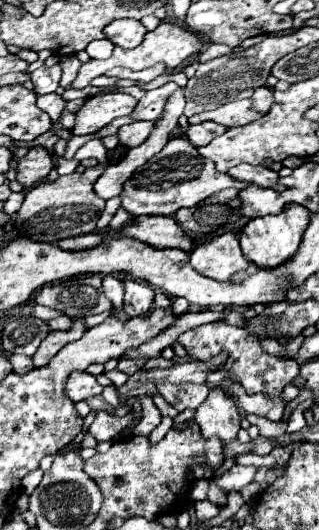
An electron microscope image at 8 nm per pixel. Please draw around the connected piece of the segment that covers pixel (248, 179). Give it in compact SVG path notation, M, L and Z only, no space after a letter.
M236 165L232 167L232 171L228 171L228 175L236 181L242 181L246 185L258 185L258 187L274 187L274 189L284 189L278 185L278 173L262 167L262 165Z

